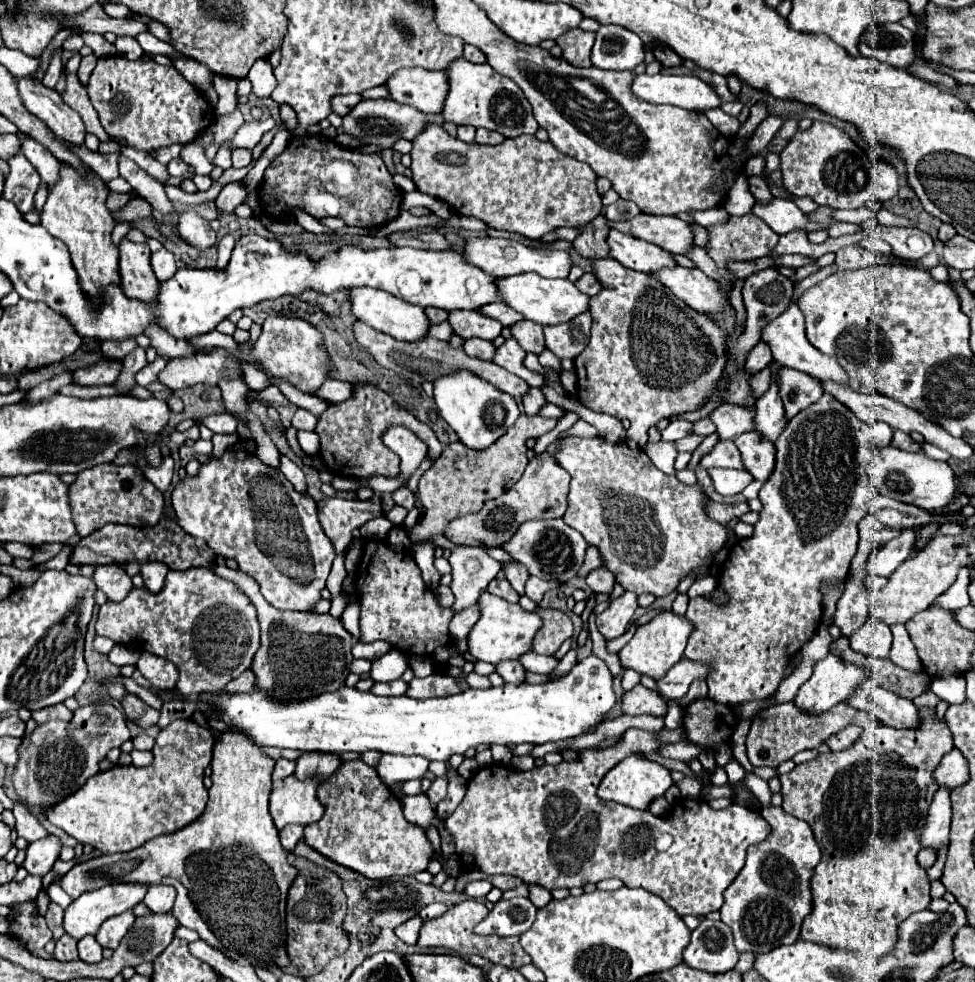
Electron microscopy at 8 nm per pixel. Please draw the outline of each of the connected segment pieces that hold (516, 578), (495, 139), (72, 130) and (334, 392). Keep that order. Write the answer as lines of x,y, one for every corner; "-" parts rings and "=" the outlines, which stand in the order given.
516,561
514,563
508,563
504,565
504,573
506,573
506,579
512,583
512,587
524,595
524,585
526,585
526,579
530,577
528,575
528,569
524,565
518,565
=
476,129
476,143
480,145
498,145
502,143
504,137
496,131
488,131
488,129
=
30,77
18,79
18,91
26,109
40,117
56,137
64,139
70,145
84,145
86,127
80,115
64,105
58,91
48,89
=
328,379
322,383
322,387
314,395
328,403
340,403
340,401
346,401
346,397
350,397
350,393
352,393
352,385
348,381

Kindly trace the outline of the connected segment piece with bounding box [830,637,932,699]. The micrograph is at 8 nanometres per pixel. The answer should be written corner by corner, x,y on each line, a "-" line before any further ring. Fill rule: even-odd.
840,637
830,645
830,653
852,663
858,667
864,667
868,675
878,681
882,687
894,691
896,695
902,695
906,699
914,699
926,691
926,683
930,683
930,675
922,673
910,673
904,669
898,669
890,659
874,659
870,655
854,653
848,645
848,637

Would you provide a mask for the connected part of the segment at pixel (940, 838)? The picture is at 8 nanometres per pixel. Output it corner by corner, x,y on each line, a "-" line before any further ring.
940,789
936,791
928,807
926,823
918,833
918,841
924,849
932,849
934,853
940,853
940,849
948,847
950,843
948,831
950,831
950,791

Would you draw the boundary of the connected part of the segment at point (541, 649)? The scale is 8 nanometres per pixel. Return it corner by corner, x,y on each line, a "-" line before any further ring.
536,609
542,613
542,629
538,631
538,637
534,637
534,653
540,655
554,655
558,647
572,637
572,621
566,613
556,611
556,609

